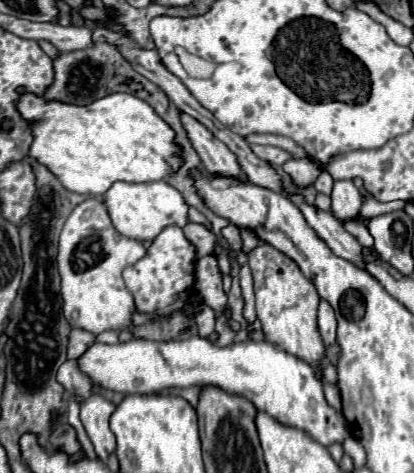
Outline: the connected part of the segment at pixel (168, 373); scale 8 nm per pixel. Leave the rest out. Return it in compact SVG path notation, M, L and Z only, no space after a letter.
M191 337L191 339L177 339L177 341L147 341L147 339L133 339L127 343L117 343L117 345L105 345L105 343L95 343L91 345L85 355L79 357L79 369L91 377L95 385L101 385L111 391L121 391L129 395L149 395L157 393L167 387L189 387L189 385L213 385L219 389L225 389L229 393L237 393L253 401L257 411L269 413L273 419L277 419L281 425L289 425L295 429L305 431L313 441L321 445L331 445L331 443L341 443L349 437L347 421L341 411L333 409L325 397L323 397L323 385L315 377L315 371L301 359L277 349L275 345L267 341L243 341L243 343L233 343L227 347L215 347L209 339L201 337Z

